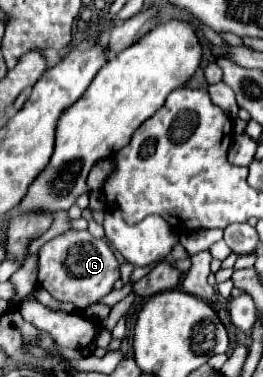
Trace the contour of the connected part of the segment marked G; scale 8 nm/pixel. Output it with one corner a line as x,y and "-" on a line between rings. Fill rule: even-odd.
69,230
45,242
39,250
39,284
59,302
69,302
77,308
97,304
113,290
119,278
119,262
107,240
97,240
89,230

